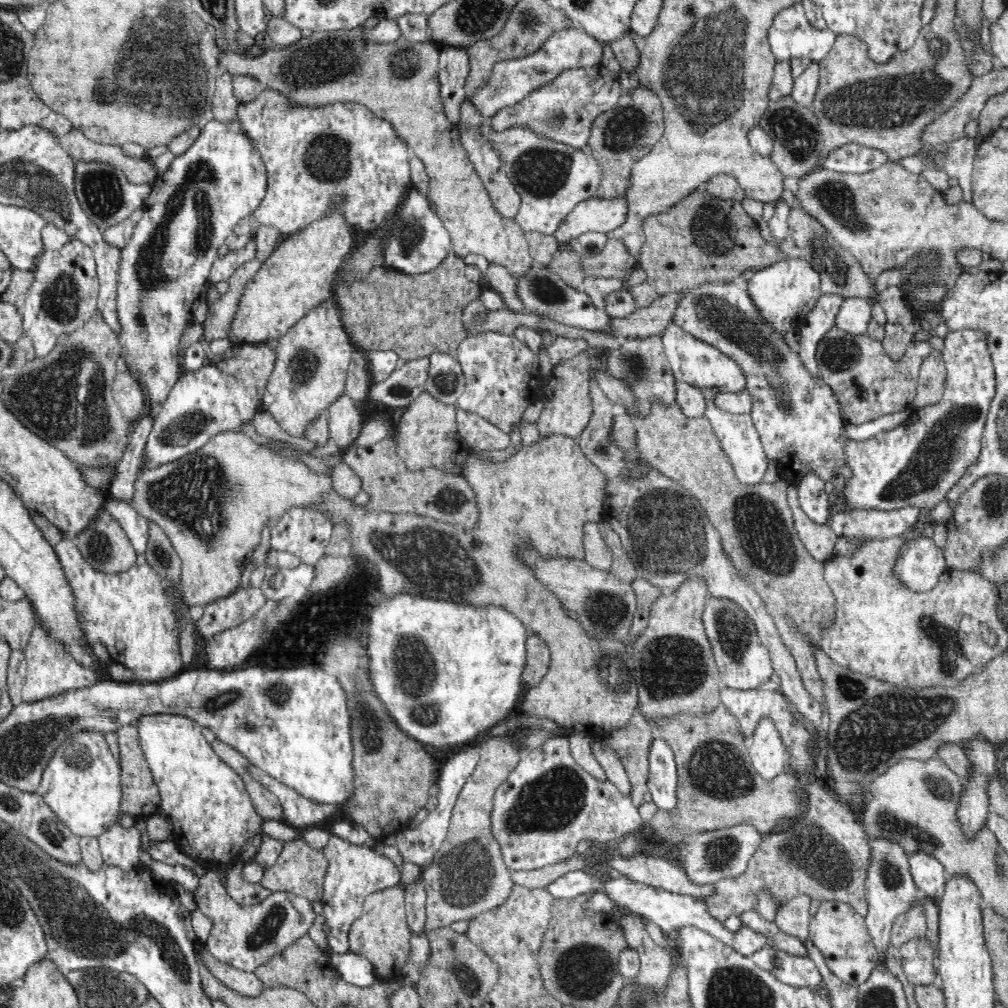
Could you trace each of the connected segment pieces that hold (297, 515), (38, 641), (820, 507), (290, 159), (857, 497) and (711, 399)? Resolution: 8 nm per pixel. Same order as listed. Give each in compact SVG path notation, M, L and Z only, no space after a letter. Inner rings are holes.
M292 506L284 512L282 518L271 528L270 549L278 552L291 552L300 558L302 563L314 565L314 562L325 554L330 544L333 524L327 519L323 510L311 506Z
M37 624L32 632L28 646L25 646L25 659L27 660L27 675L22 690L22 702L31 703L50 697L57 697L66 691L95 686L98 681L93 672L83 668L61 646L61 642L51 638L47 630Z
M809 473L798 486L798 501L808 518L818 524L828 523L830 516L829 495L826 494L825 482L820 477Z
M266 87L252 101L239 103L236 109L241 127L249 142L257 148L266 167L268 186L262 204L252 216L260 225L271 224L282 234L294 234L306 228L310 222L320 220L330 212L331 201L339 195L344 197L341 214L354 227L352 243L358 245L359 234L380 227L394 215L403 204L405 195L413 186L409 159L413 156L409 146L396 134L393 124L374 114L360 103L348 101L324 106L292 105L280 91Z
M962 328L948 332L943 340L944 348L940 352L946 365L943 398L934 405L915 410L913 417L891 431L879 433L869 440L849 440L846 447L847 467L850 467L853 476L837 493L842 509L891 511L916 507L931 510L938 502L946 500L946 494L954 488L954 484L979 460L985 423L996 394L996 377L987 338L981 330Z
M700 389L702 395L704 395L704 399L706 399L704 416L710 421L712 429L719 439L722 449L724 449L724 452L726 453L726 457L730 460L732 469L734 469L738 481L746 487L762 483L764 475L768 470L769 463L751 416L749 414L731 414L730 412L719 410L719 407L715 404L718 390Z

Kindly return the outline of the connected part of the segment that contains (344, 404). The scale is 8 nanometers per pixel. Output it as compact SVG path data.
M346 394L339 397L326 412L330 437L339 449L348 449L361 434L366 417L361 414L354 400Z

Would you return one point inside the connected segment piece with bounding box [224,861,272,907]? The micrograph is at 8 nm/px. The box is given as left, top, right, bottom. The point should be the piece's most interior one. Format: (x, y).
(248, 894)

